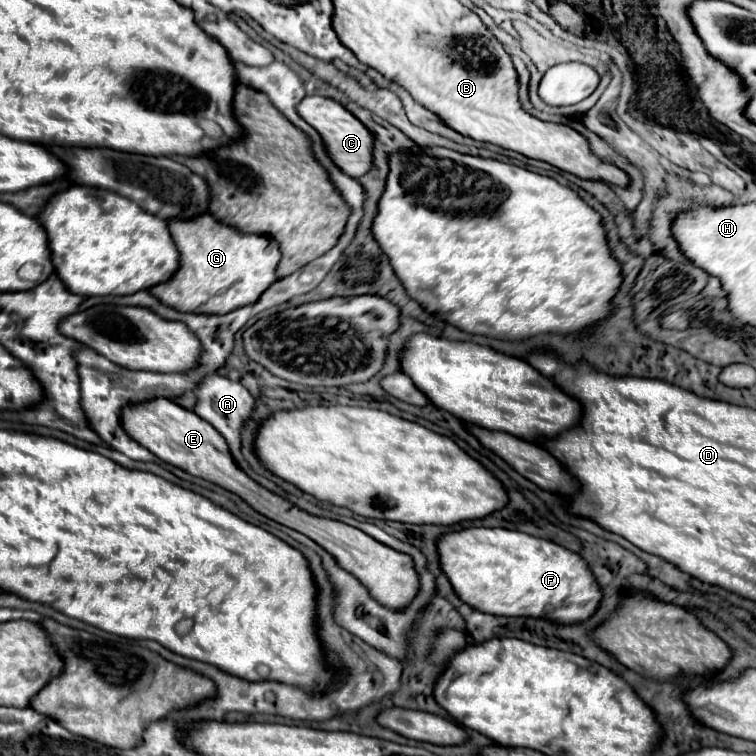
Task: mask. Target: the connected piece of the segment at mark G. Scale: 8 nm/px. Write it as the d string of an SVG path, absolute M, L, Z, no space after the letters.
M211 215L191 221L169 221L171 235L181 253L181 265L175 277L163 285L155 285L149 293L161 303L183 313L225 315L239 307L259 301L265 289L277 281L277 265L281 259L279 245L265 235L247 235L227 225L219 225Z

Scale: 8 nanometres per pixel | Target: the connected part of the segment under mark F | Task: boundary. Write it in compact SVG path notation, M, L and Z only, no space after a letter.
M471 527L459 533L447 533L447 537L439 541L439 557L443 557L443 571L447 573L459 599L489 615L533 617L555 621L557 625L575 625L587 621L599 609L603 599L601 585L579 553L521 531Z

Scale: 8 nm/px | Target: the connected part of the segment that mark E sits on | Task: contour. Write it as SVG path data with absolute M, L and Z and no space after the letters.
M155 399L149 403L137 403L137 405L125 407L123 427L127 429L127 433L131 433L131 437L135 441L139 441L143 447L147 447L151 453L155 453L165 463L171 463L171 465L187 471L189 475L207 479L211 483L217 483L217 485L237 493L255 511L263 513L265 517L311 537L315 543L319 543L323 549L327 549L345 571L355 575L367 587L371 597L375 601L379 601L383 607L403 611L417 597L419 577L413 567L411 555L395 551L395 549L375 541L373 537L359 531L357 527L351 527L351 525L335 521L335 519L311 515L311 513L299 509L297 505L289 503L287 499L279 497L277 493L261 487L247 473L243 473L243 469L237 465L235 457L229 451L225 437L213 425L209 425L205 419L201 419L197 413L187 411L169 399Z

